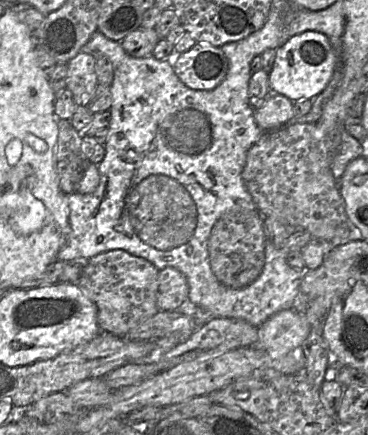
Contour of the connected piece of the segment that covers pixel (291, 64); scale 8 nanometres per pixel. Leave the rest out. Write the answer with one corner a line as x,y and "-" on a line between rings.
307,30
288,39
276,49
276,58
268,81
272,93
288,97
292,101
312,99
320,94
330,82
337,64
337,56
328,38
319,32

